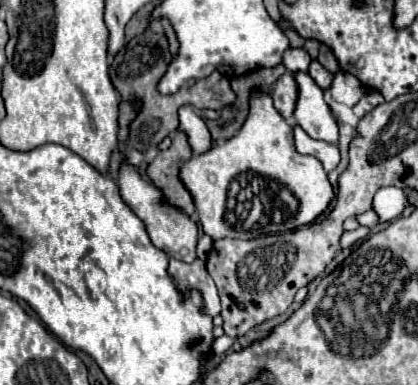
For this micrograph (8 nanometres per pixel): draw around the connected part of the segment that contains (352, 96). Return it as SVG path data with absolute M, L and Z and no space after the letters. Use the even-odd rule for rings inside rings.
M338 71L330 85L332 99L338 103L344 103L348 107L354 107L358 103L358 99L364 95L364 91L366 91L364 85L354 75L344 73L344 71Z

